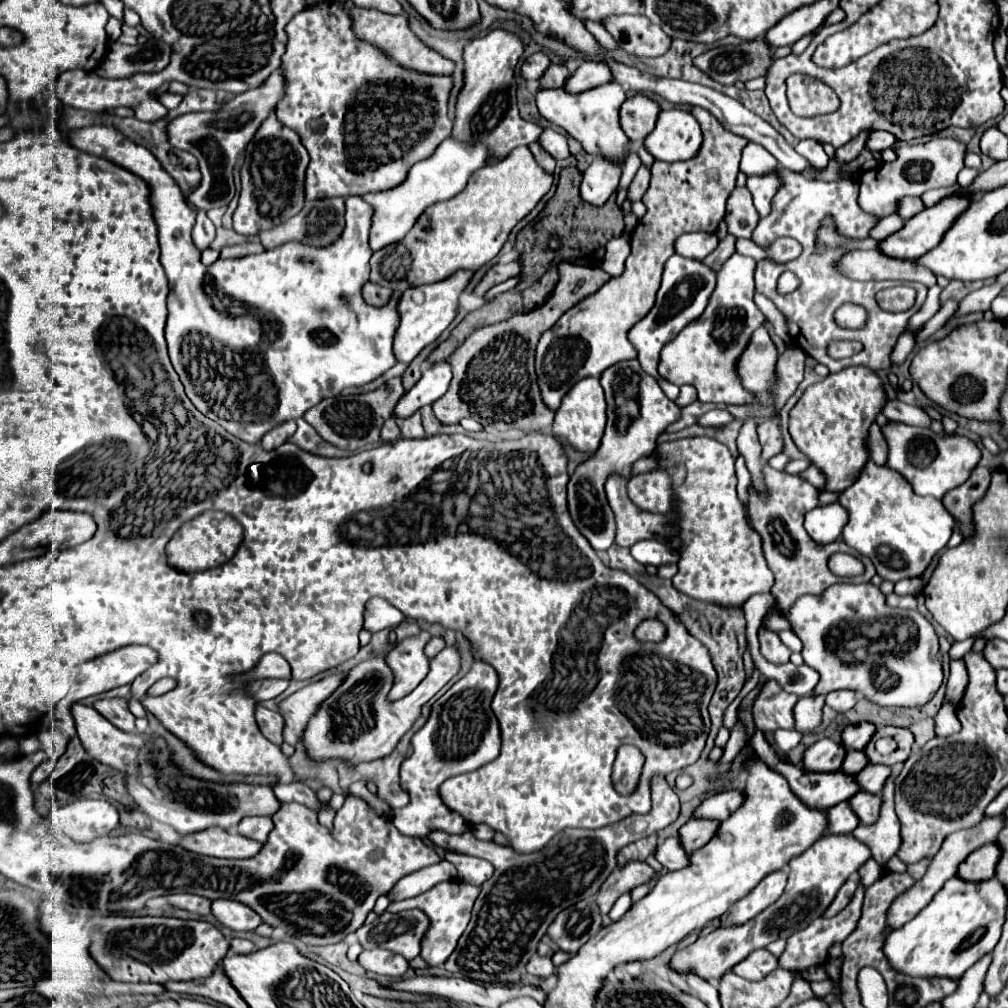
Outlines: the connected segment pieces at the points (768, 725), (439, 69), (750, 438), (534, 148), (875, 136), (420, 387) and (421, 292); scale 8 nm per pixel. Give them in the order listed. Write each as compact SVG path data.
M774 679L762 687L762 693L756 697L752 707L754 725L760 731L772 733L778 727L794 729L794 705L798 695L786 693Z
M354 7L350 9L350 19L352 19L352 29L354 35L358 39L370 41L374 47L382 49L382 53L386 53L388 57L394 59L394 63L402 65L404 69L414 69L418 73L432 73L432 75L450 75L454 69L454 63L444 59L442 55L438 55L436 51L428 49L410 29L408 29L408 21L402 15L388 15L376 9L360 9Z
M746 417L740 427L740 435L738 435L738 451L740 451L740 455L744 455L746 467L752 475L752 483L758 491L762 491L760 449L762 447L758 443L758 435L756 435L756 417Z
M534 141L534 143L530 143L528 145L528 149L534 153L534 159L538 161L538 165L542 165L542 169L546 169L550 175L554 173L554 165L556 165L556 161Z
M870 131L870 141L866 141L868 151L884 151L896 143L896 137L888 131Z
M446 361L424 367L420 381L408 393L404 393L402 399L398 401L398 407L394 407L394 419L408 419L420 407L432 405L448 391L450 379L452 379L452 373Z
M460 271L454 273L450 279L430 283L430 285L420 285L420 287L410 287L400 295L398 301L398 315L400 315L400 325L394 335L394 357L398 363L410 363L428 343L436 341L442 331L452 323L456 315L456 305L458 297L468 285L472 273Z

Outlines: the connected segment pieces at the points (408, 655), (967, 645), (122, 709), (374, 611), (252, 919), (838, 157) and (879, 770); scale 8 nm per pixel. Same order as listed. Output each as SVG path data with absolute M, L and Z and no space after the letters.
M420 633L416 637L404 639L386 655L386 663L394 675L388 701L406 697L426 677L430 659L424 653L424 645L428 643L428 639L430 633Z
M969 638L964 641L955 642L949 651L949 655L952 659L962 658L967 652L969 652L973 646L975 639Z
M100 699L92 705L100 715L104 715L112 725L116 725L122 731L136 731L134 727L134 715L128 711L126 699Z
M370 599L366 603L366 613L364 613L364 627L372 633L382 631L382 629L390 629L390 627L398 627L406 617L402 615L402 611L398 611L396 607L392 607L388 601L384 599Z
M218 899L212 903L212 915L222 925L234 931L254 931L262 923L262 917L258 917L254 909L250 909L248 905L242 905L240 901Z
M860 133L854 141L846 143L844 147L838 147L836 153L834 153L834 161L838 161L838 163L850 163L850 161L854 161L860 155L860 151L864 149L866 137L868 137L868 133Z
M866 765L860 773L854 775L854 779L858 781L858 787L862 791L880 793L888 775L890 775L890 767L886 767L886 765Z

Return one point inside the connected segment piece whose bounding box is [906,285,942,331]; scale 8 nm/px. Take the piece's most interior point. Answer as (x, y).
(932, 306)

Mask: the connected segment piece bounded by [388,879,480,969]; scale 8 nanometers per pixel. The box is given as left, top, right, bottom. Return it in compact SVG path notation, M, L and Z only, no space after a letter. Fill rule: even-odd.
M452 879L452 881L442 881L438 885L434 885L430 891L418 895L418 897L412 897L412 899L404 899L404 901L396 901L388 907L388 911L392 913L398 913L398 911L404 911L404 909L422 909L430 921L432 921L432 927L428 929L426 937L422 939L422 955L416 957L414 961L410 961L410 967L420 967L424 969L426 963L428 965L436 965L436 967L442 967L444 961L452 955L452 951L456 949L458 945L458 939L462 937L462 933L466 931L468 923L470 923L470 913L472 913L472 905L476 901L476 897L480 895L480 887L476 885L470 885L466 881L458 881L458 879Z

